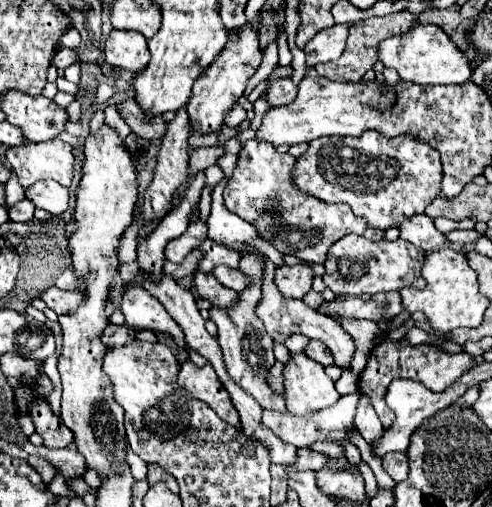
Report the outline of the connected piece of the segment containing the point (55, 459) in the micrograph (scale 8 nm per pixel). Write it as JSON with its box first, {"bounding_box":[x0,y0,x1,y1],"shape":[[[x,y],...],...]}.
{"bounding_box":[20,444,86,484],"shape":[[[20,444],[28,454],[36,454],[44,460],[48,460],[56,472],[60,472],[66,478],[66,484],[70,484],[70,480],[82,478],[86,474],[86,460],[82,458],[82,454],[78,454],[76,448],[66,446],[60,450],[52,450],[46,446],[32,446],[32,444]]]}

